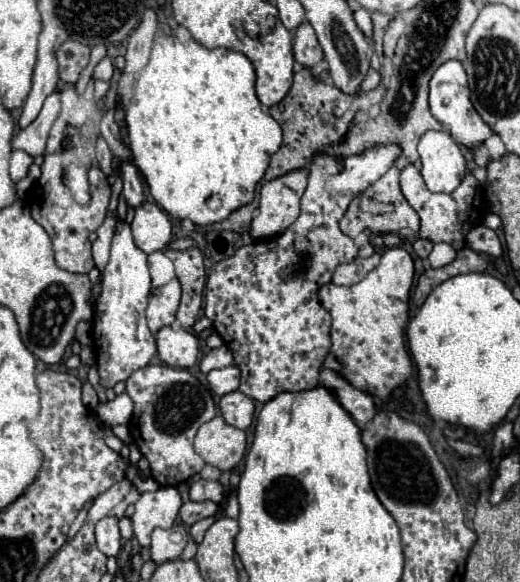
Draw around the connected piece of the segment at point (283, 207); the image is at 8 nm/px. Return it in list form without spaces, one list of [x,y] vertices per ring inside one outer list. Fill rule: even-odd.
[[[291,170],[261,188],[259,214],[251,222],[253,240],[283,234],[299,218],[299,200],[307,186],[307,170]]]

